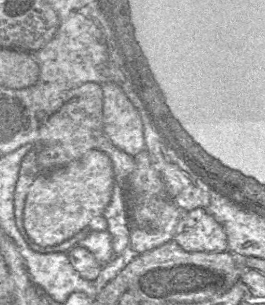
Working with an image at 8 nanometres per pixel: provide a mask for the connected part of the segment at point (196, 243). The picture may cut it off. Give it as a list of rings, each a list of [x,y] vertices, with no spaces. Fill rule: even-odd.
[[[208,213],[190,229],[182,229],[173,239],[186,252],[222,253],[228,251],[223,227]]]

